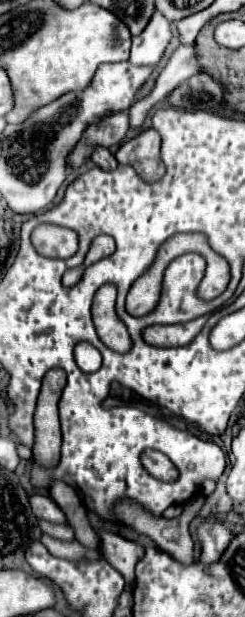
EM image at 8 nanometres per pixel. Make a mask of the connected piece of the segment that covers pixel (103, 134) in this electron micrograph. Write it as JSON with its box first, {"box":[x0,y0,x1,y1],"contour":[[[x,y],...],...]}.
{"box":[67,109,129,169],"contour":[[[127,109],[109,115],[99,123],[89,125],[85,129],[81,141],[75,145],[75,153],[71,153],[71,157],[67,157],[69,167],[71,169],[81,167],[87,161],[91,149],[97,145],[113,147],[113,145],[121,143],[127,131],[129,131],[129,111]]]}

